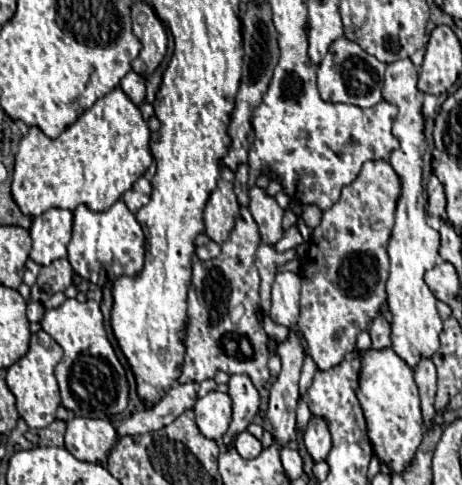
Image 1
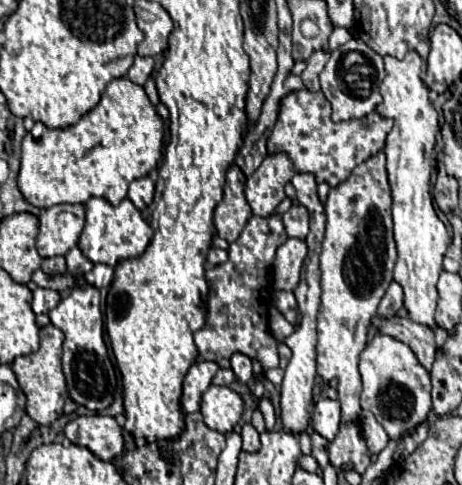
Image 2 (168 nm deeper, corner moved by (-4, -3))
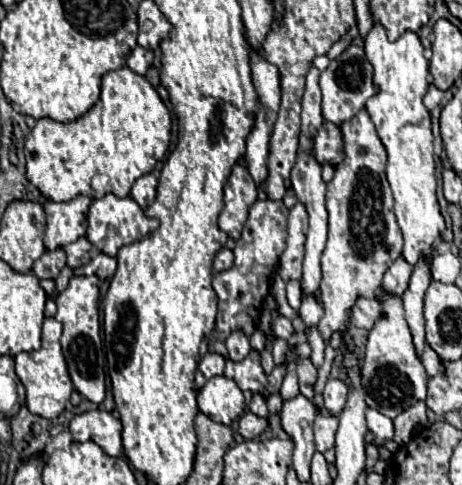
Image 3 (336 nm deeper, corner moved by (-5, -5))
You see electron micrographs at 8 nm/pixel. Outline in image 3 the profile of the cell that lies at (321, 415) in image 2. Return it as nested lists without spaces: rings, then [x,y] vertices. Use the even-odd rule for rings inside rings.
[[[328,379],[326,383],[326,389],[324,389],[324,407],[332,413],[332,415],[338,415],[342,411],[342,407],[346,405],[346,399],[348,399],[348,383],[342,381],[342,379]]]

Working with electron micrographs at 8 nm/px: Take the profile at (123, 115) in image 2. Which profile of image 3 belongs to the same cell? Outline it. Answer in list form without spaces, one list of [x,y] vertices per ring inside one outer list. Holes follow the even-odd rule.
[[[120,67],[116,71],[108,71],[102,77],[100,99],[82,117],[68,123],[58,123],[48,117],[36,121],[34,129],[26,137],[26,175],[30,183],[38,187],[50,201],[70,201],[76,195],[102,197],[108,193],[128,197],[134,181],[150,173],[166,155],[170,145],[170,129],[170,111],[150,81],[128,67]]]

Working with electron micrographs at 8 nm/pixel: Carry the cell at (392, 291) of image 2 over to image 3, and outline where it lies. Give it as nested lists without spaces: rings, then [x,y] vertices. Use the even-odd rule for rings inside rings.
[[[402,255],[388,267],[388,271],[384,273],[384,281],[382,287],[384,291],[390,291],[394,295],[402,295],[408,287],[408,279],[410,279],[410,271],[412,265],[406,263],[406,259],[402,259]]]

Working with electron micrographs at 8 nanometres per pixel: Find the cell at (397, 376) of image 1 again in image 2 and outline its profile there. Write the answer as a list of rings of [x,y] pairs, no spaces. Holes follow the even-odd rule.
[[[377,333],[369,343],[367,349],[361,353],[359,373],[363,381],[361,391],[361,409],[371,411],[375,419],[383,425],[389,439],[399,441],[403,439],[413,427],[427,421],[431,411],[431,381],[429,373],[421,367],[417,357],[413,357],[413,351],[407,345],[401,345],[401,341]]]

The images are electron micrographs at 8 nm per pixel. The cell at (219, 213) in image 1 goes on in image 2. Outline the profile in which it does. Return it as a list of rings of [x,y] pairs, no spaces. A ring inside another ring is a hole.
[[[233,165],[226,174],[223,201],[217,205],[213,217],[219,237],[225,239],[227,243],[237,241],[237,237],[241,235],[243,227],[251,217],[251,209],[243,189],[245,189],[245,175],[241,173],[239,167]]]

